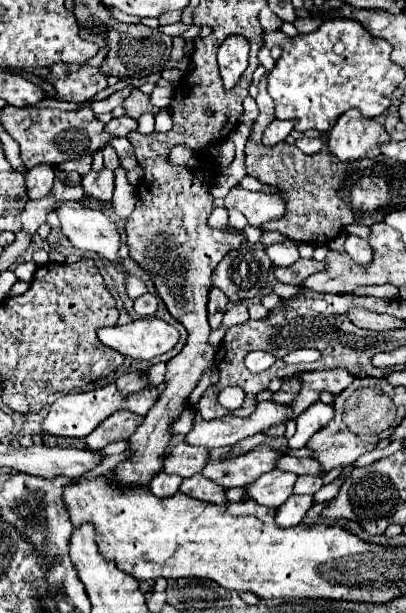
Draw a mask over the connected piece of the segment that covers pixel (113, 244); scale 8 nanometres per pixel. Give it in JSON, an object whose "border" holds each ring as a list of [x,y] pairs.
{"border":[[[61,201],[53,209],[59,217],[63,235],[73,247],[83,251],[95,251],[113,263],[121,263],[119,251],[119,231],[111,217],[103,211],[81,205],[79,201]]]}

